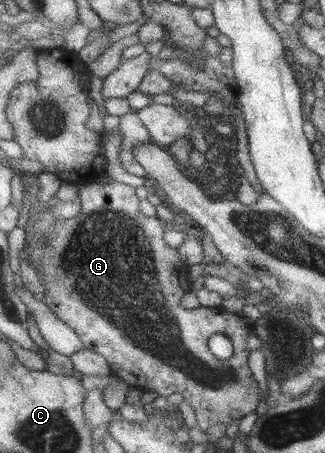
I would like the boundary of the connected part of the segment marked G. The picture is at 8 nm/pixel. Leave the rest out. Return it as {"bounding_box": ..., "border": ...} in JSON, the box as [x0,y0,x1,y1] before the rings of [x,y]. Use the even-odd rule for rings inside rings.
{"bounding_box":[25,180,261,431],"border":[[[97,180],[87,181],[81,185],[79,190],[79,198],[81,199],[80,212],[69,219],[58,220],[53,216],[52,207],[47,205],[47,202],[37,202],[37,197],[30,205],[29,217],[25,226],[25,243],[26,251],[30,253],[30,261],[42,273],[42,279],[46,283],[46,298],[44,302],[53,309],[53,311],[65,321],[74,331],[77,331],[79,337],[83,340],[85,349],[96,351],[107,358],[109,365],[114,374],[125,380],[129,385],[138,388],[141,391],[154,391],[157,397],[169,397],[173,393],[180,393],[184,401],[190,404],[195,411],[195,418],[198,421],[198,426],[204,431],[209,431],[213,425],[228,426],[239,419],[245,417],[249,413],[253,413],[257,409],[257,405],[261,403],[261,391],[259,391],[259,383],[251,373],[251,364],[249,356],[252,351],[247,349],[247,336],[251,337],[251,333],[256,334],[255,323],[247,321],[241,313],[233,313],[225,310],[222,306],[203,307],[185,309],[181,305],[181,299],[185,297],[185,293],[192,291],[191,277],[189,276],[189,268],[186,261],[182,258],[180,251],[168,244],[164,235],[166,234],[169,225],[167,222],[155,217],[150,218],[143,213],[140,206],[137,191],[132,186],[109,181],[107,185],[99,185]],[[216,333],[227,335],[234,343],[235,353],[231,359],[219,359],[209,347],[209,340]]]}

